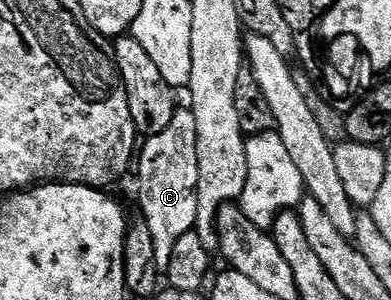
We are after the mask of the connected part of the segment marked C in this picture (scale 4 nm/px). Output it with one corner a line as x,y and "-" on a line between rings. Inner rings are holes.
178,107
162,133
148,137
140,145
135,160
137,184
141,187
141,212
145,224
151,230
155,246
155,262
165,270
174,252
175,242
183,234
197,227
197,187
199,186
199,150
195,114
192,107

